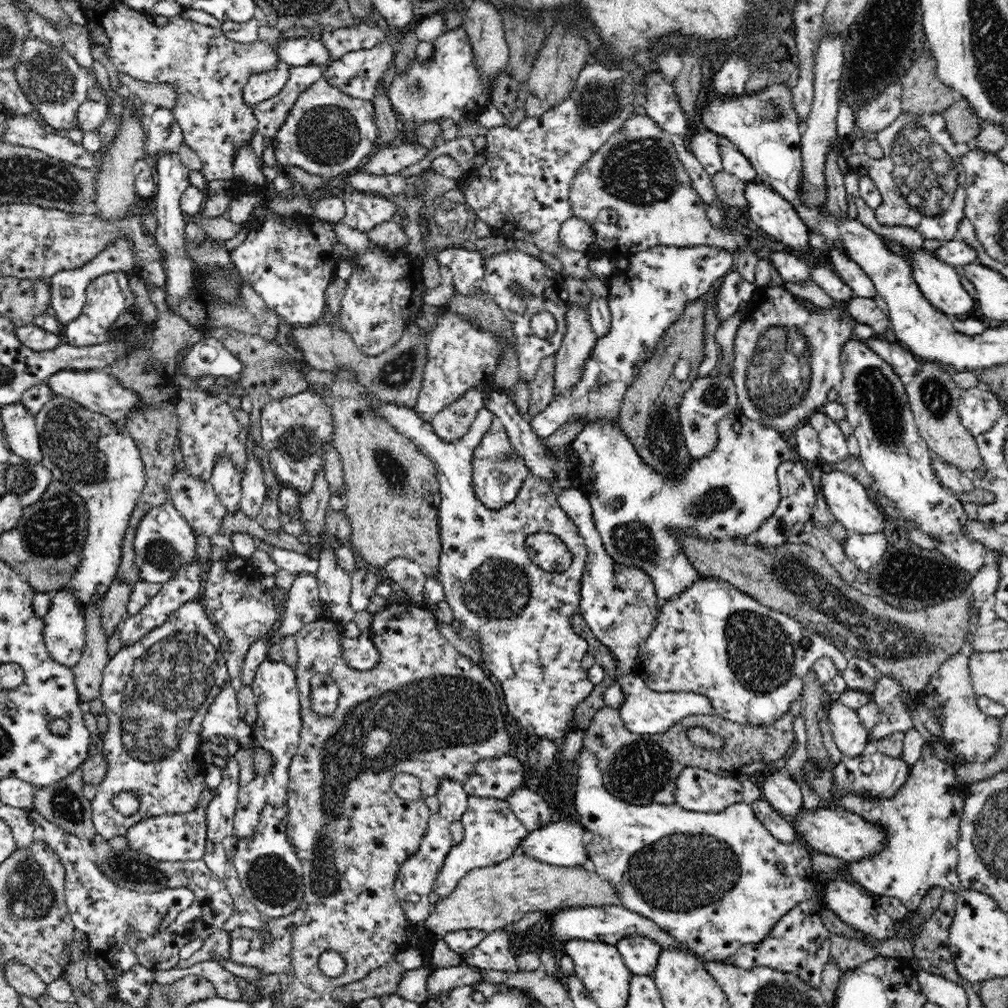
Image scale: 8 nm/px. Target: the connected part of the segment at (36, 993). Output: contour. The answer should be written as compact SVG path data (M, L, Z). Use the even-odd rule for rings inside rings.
M16 959L7 964L6 979L20 995L33 999L44 995L48 986L32 968L26 964L16 963Z

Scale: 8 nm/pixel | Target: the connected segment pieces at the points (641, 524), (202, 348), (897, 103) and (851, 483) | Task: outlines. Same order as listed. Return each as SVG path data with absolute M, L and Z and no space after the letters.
M740 411L730 412L716 422L717 446L708 456L693 459L684 472L663 476L641 458L632 442L620 431L617 419L594 420L570 444L579 457L579 470L570 471L572 482L584 482L583 491L591 504L594 524L606 552L618 563L630 564L644 571L656 589L659 609L682 591L686 591L700 575L680 550L682 536L696 535L698 539L748 539L778 508L781 494L777 468L790 460L790 446L774 428L750 420Z
M205 338L191 346L183 367L186 376L224 376L234 378L241 375L244 366L216 338Z
M894 81L855 115L855 126L866 132L880 132L901 113L902 83Z
M823 472L819 488L822 489L825 501L830 512L835 516L835 520L842 524L848 532L860 533L861 535L882 533L886 525L886 516L872 499L871 491L858 479L845 472Z

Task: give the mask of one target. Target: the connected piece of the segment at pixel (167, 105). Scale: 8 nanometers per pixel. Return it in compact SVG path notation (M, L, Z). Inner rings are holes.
M119 72L118 78L122 90L136 96L142 105L150 103L167 110L176 105L178 91L176 87L172 87L172 83L150 83L122 72Z

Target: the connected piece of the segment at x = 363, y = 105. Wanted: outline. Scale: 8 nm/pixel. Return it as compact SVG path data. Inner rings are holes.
M323 78L317 80L299 94L298 102L272 138L276 168L282 171L286 166L296 166L310 174L337 179L360 169L377 149L375 112L370 101L348 96Z

